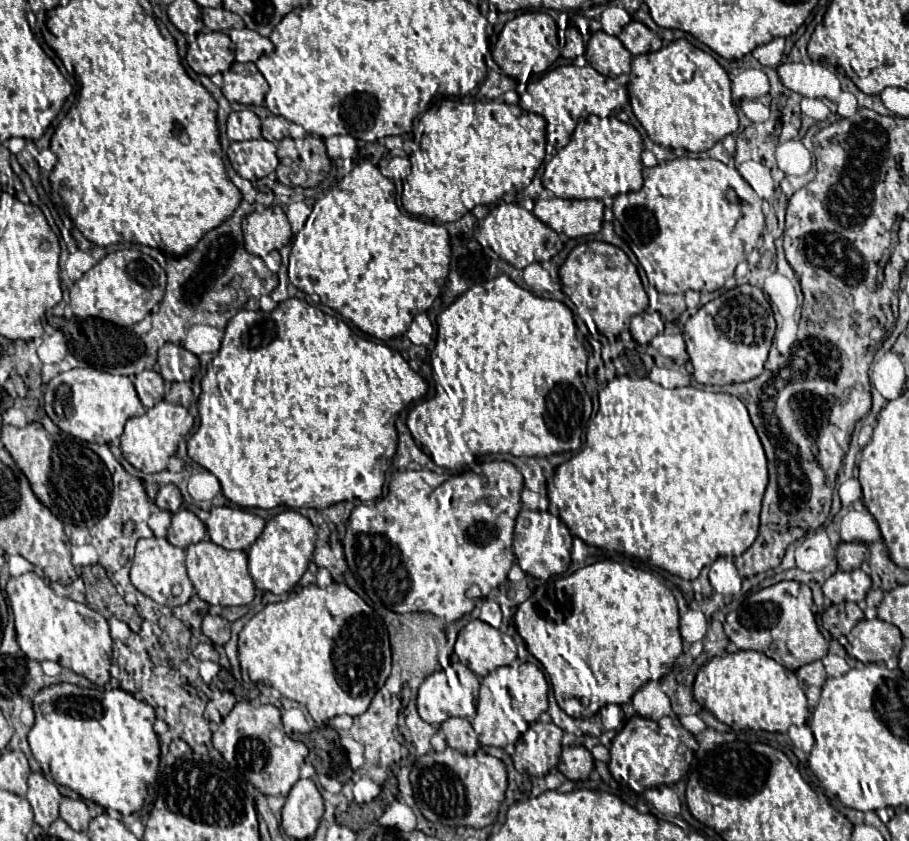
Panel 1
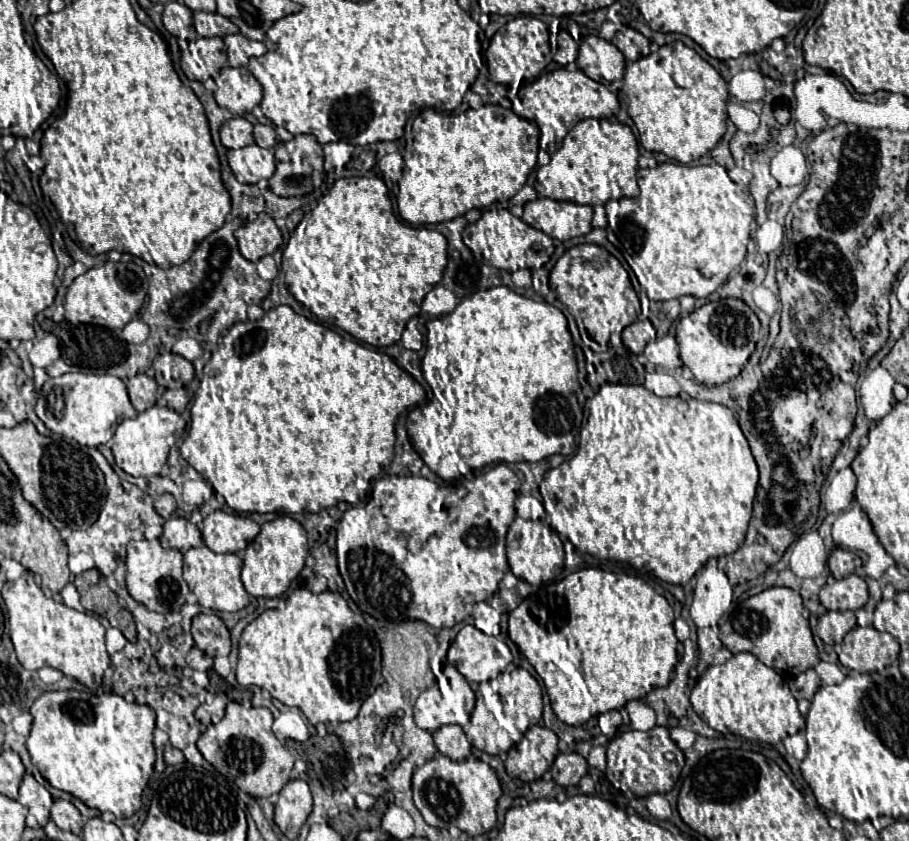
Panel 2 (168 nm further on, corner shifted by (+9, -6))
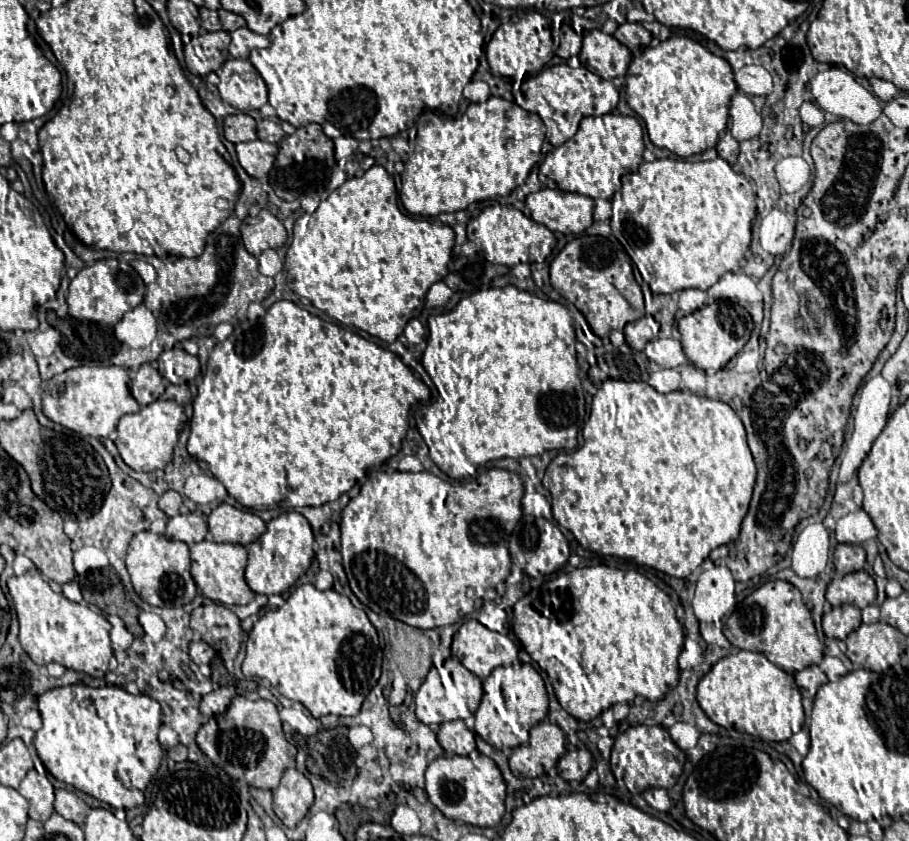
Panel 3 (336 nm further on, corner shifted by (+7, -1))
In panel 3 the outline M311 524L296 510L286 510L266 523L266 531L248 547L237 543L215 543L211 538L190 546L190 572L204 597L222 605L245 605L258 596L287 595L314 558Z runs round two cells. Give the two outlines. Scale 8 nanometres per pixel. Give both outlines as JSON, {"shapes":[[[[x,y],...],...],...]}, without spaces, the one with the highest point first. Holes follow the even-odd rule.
{"shapes":[[[[286,510],[266,523],[266,531],[248,547],[245,580],[249,588],[262,598],[269,595],[287,595],[311,565],[315,553],[311,524],[296,510]]],[[[211,538],[190,546],[192,561],[190,572],[193,580],[204,597],[222,605],[245,605],[258,596],[248,587],[245,580],[248,563],[248,548],[237,543],[215,543]]]]}

